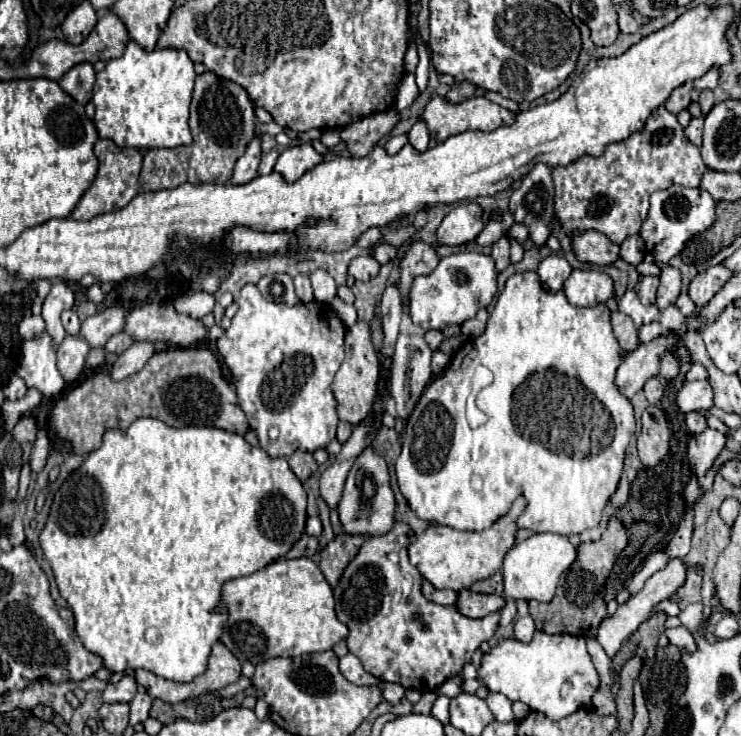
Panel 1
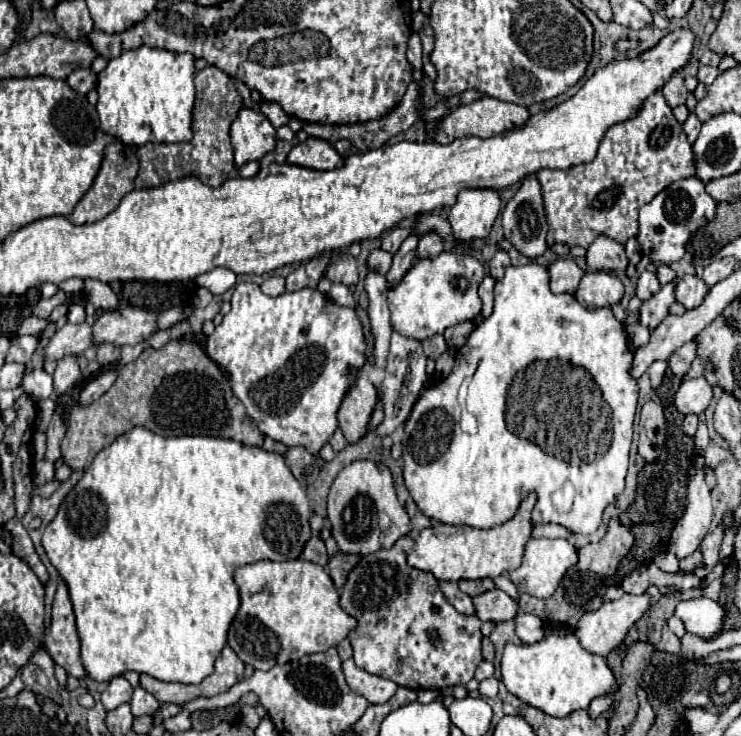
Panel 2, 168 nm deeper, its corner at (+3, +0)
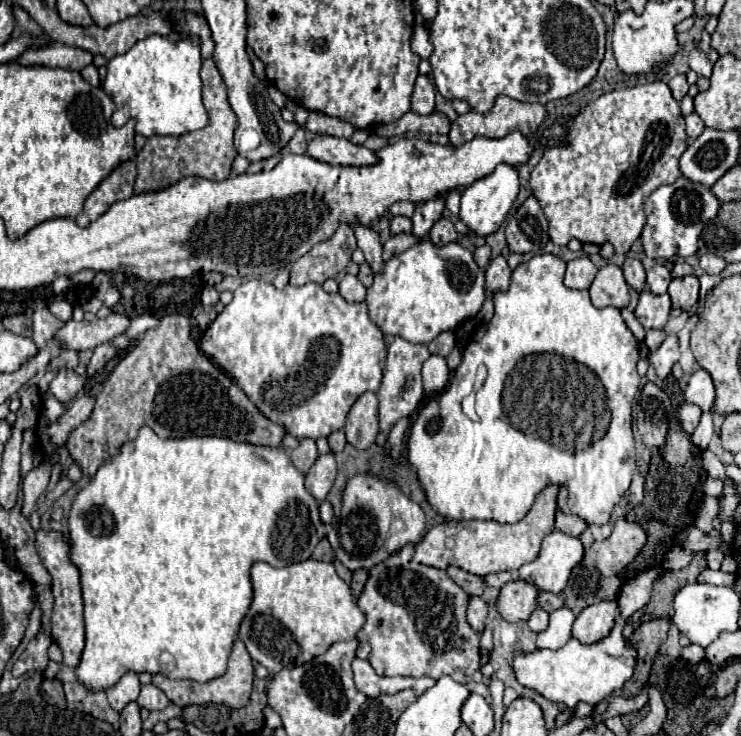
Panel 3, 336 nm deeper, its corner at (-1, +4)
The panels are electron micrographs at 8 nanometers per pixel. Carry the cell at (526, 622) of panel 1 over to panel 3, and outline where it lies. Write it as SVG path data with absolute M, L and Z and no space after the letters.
M536 609L528 619L528 627L534 633L542 633L548 627L548 613L544 609Z

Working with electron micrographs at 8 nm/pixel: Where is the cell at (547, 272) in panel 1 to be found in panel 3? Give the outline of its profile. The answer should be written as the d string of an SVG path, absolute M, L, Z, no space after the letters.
M588 257L568 261L564 285L570 289L588 289L592 285L592 279L596 277L596 271L598 269L594 267L594 263Z

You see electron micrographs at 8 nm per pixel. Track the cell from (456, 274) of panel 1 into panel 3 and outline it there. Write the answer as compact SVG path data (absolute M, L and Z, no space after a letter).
M424 239L386 261L384 273L376 275L368 289L366 305L370 319L382 333L428 345L442 331L454 331L460 323L472 319L480 311L484 299L484 271L476 265L472 253L460 243L436 247L430 239Z

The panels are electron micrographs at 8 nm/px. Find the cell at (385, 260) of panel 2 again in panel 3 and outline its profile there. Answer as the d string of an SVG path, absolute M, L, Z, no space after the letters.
M410 233L410 235L392 235L386 243L384 243L384 251L382 251L382 259L390 261L392 257L400 255L402 251L406 251L408 247L412 247L414 243L418 243L418 239Z

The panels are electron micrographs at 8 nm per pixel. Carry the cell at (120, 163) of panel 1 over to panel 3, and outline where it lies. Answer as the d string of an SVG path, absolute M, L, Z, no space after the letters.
M124 161L120 163L84 201L84 207L80 215L76 217L76 223L80 227L86 227L88 223L96 221L102 213L108 211L108 207L116 201L128 199L134 195L134 179L136 179L136 161Z

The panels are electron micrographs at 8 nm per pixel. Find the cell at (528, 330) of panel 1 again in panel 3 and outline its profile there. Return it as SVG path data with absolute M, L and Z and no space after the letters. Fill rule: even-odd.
M534 255L530 261L520 263L512 271L510 287L506 291L494 293L494 317L486 325L484 333L474 333L474 337L470 339L470 343L464 349L462 363L452 373L444 391L428 397L424 401L424 405L420 407L420 411L416 415L416 421L410 427L408 463L416 469L418 481L422 485L432 509L438 511L446 519L456 519L456 521L460 521L460 519L480 519L480 521L492 519L498 523L516 523L528 513L538 491L542 491L546 485L558 485L558 487L562 487L562 493L560 493L560 511L562 513L578 515L580 519L584 519L590 525L604 525L610 519L612 507L622 499L622 495L630 487L630 481L632 481L632 475L636 469L636 451L634 451L634 435L632 435L632 401L640 387L640 377L636 371L636 363L640 359L638 341L632 335L632 331L626 327L624 319L620 317L620 309L616 309L616 307L598 309L590 303L588 291L564 287L564 283L562 283L564 271L566 271L566 263L562 259L558 259L556 255ZM482 363L488 367L488 375L486 375L482 389L478 389L478 395L476 395L476 413L480 417L480 423L474 423L462 413L460 401L466 395L470 395L470 391L474 387L476 369ZM512 373L516 373L516 387L504 387L504 385L510 385L508 379Z

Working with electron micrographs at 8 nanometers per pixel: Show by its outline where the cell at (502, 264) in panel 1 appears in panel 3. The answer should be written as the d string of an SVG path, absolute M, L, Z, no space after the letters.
M502 255L490 259L490 265L486 269L486 291L494 293L498 289L508 289L510 283L510 267Z

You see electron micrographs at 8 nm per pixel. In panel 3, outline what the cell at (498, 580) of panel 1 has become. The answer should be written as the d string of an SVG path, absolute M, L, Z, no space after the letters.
M448 567L446 573L448 573L448 577L450 577L456 585L460 585L468 595L482 595L484 589L486 589L484 579L478 577L478 575L466 573L466 571L458 569L458 567Z

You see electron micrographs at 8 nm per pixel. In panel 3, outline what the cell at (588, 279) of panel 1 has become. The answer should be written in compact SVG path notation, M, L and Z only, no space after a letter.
M606 265L598 271L596 279L590 285L590 299L594 307L626 307L628 305L628 295L630 287L624 281L622 269L618 265Z

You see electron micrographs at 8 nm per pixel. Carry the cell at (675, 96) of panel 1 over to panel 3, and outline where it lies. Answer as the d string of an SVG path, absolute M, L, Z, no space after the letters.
M676 75L676 77L672 77L672 79L670 79L670 83L668 83L668 87L670 87L670 91L672 91L674 99L676 99L676 101L682 101L682 97L688 93L686 75Z

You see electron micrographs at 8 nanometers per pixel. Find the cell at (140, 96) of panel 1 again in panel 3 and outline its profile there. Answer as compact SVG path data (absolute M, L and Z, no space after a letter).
M150 35L138 41L132 49L108 61L108 75L104 81L106 95L116 103L112 125L122 127L128 119L136 121L136 133L152 135L184 135L206 127L208 113L202 105L200 83L200 43L182 39L180 35L160 37Z

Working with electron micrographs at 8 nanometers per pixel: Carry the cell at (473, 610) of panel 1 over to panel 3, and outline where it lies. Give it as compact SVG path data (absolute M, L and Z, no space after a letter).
M510 581L506 583L496 599L498 613L506 621L522 621L528 619L528 615L536 609L536 597L538 589L532 587L526 581Z

